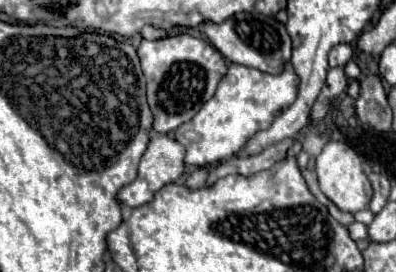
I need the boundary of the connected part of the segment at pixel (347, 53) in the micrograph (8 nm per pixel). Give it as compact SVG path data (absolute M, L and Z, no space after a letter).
M341 43L341 45L333 47L333 51L329 53L329 65L331 65L331 67L343 67L343 65L351 59L351 55L353 55L351 45Z

